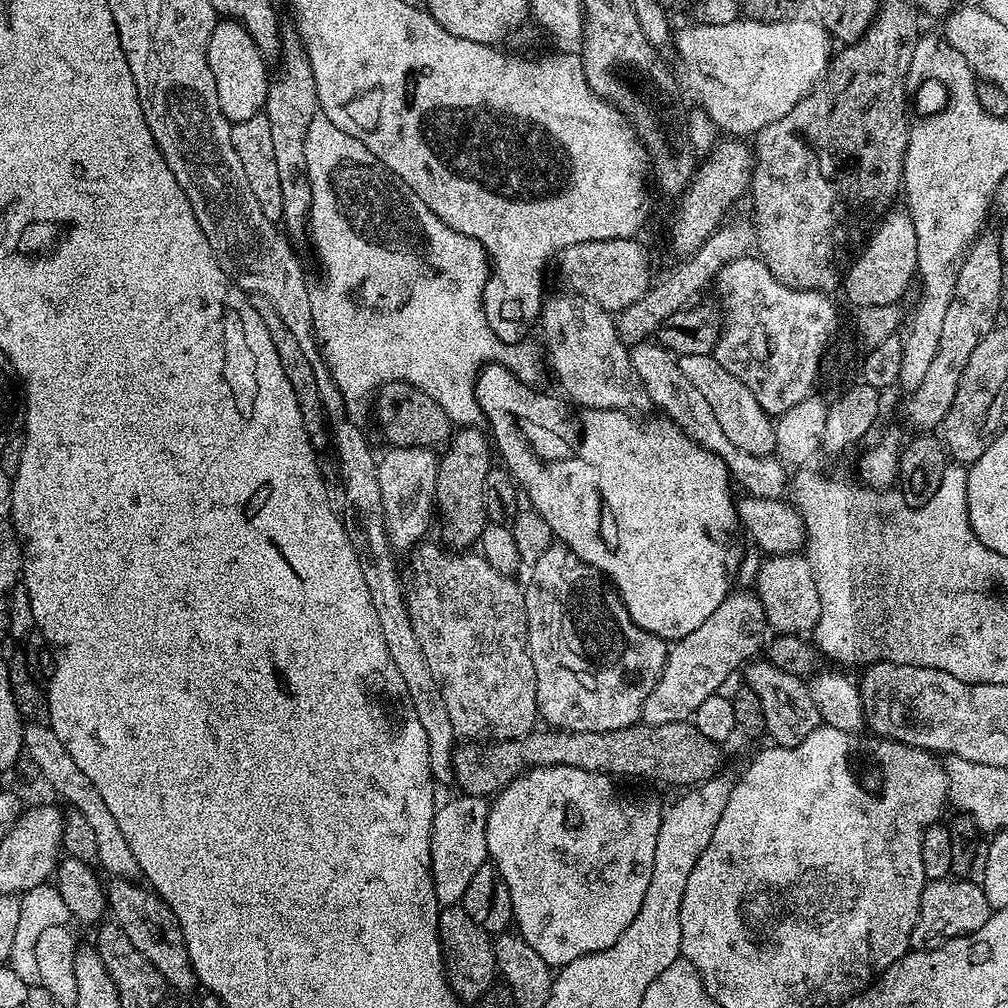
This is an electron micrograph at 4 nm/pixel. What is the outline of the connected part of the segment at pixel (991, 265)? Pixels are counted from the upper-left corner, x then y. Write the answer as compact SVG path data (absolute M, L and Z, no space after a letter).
M995 231L985 232L972 242L959 263L955 292L950 306L947 307L946 318L943 319L940 348L934 354L925 381L907 397L909 400L904 404L905 418L920 434L931 433L941 427L954 400L954 394L957 393L958 382L970 354L976 349L979 340L990 334L1001 319L999 287L1002 286L1002 270L1006 264L1001 258L999 235Z

